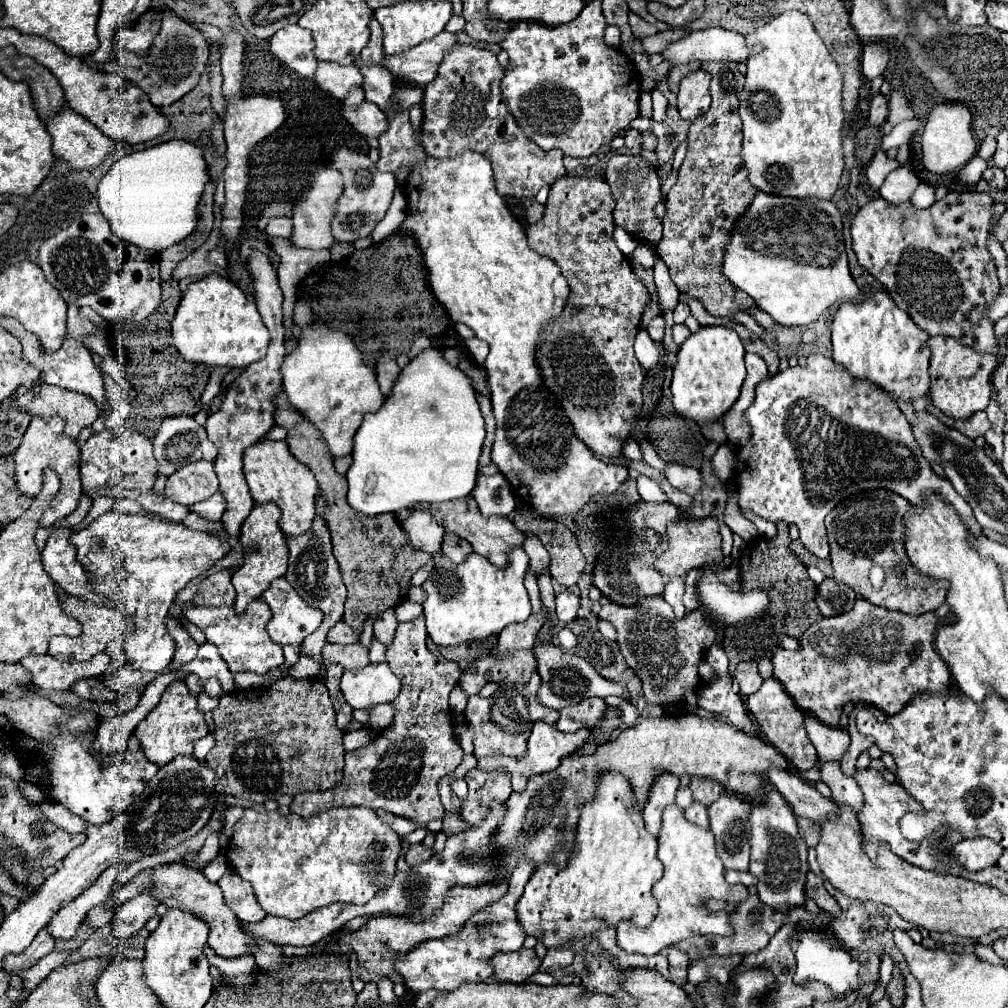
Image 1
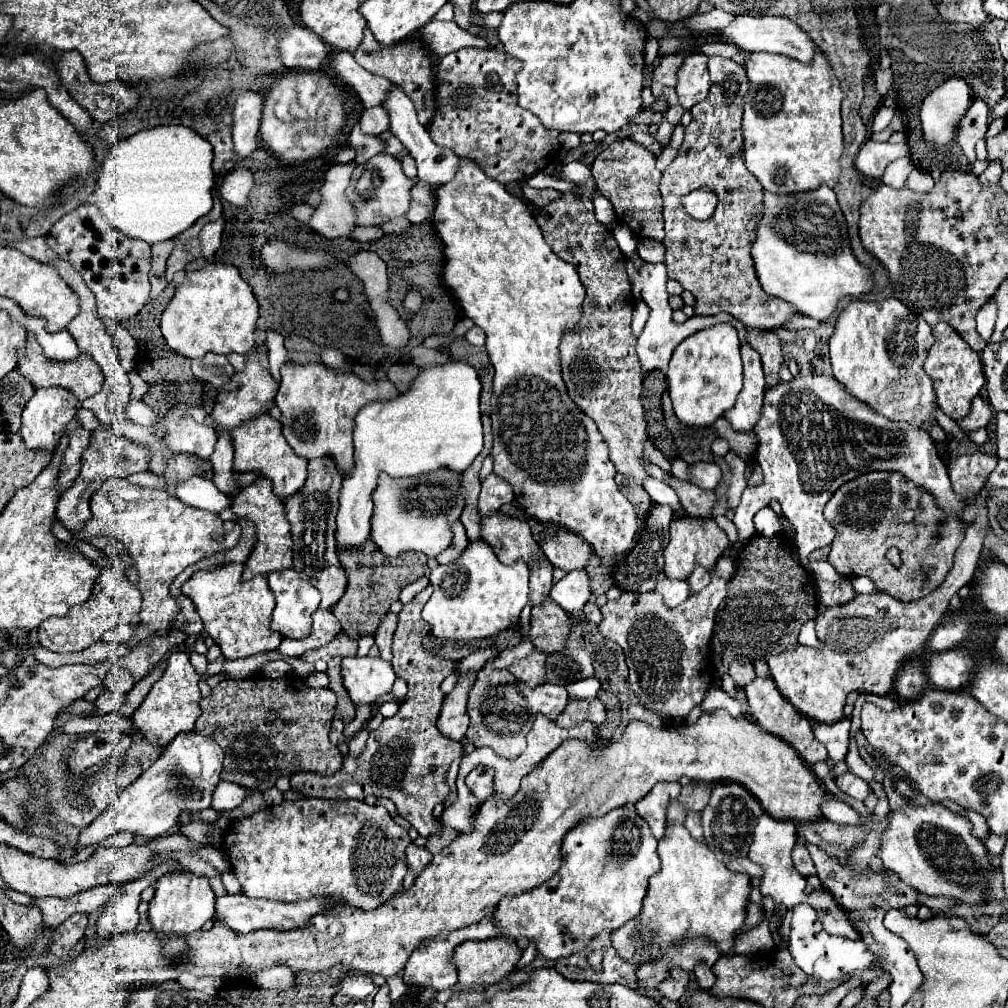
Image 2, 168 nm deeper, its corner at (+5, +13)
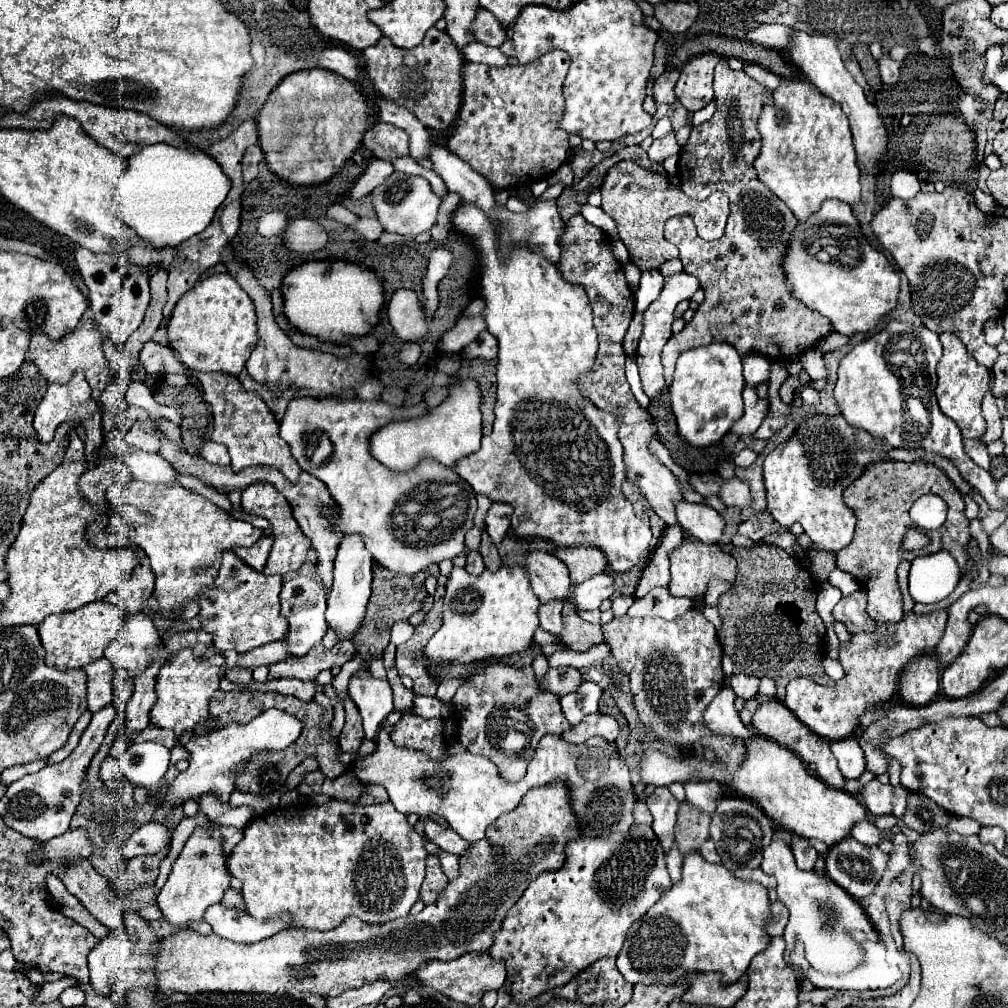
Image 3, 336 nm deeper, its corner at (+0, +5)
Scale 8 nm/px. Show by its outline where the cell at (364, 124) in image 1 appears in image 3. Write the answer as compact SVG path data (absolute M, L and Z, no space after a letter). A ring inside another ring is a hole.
M378 122L364 134L364 146L380 160L408 156L408 134L392 124Z

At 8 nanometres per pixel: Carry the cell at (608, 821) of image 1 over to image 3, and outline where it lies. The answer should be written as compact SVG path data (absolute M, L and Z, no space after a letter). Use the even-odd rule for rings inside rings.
M648 824L632 826L628 834L610 834L608 838L576 838L566 844L566 862L556 872L544 872L536 878L528 890L524 890L520 902L512 908L512 914L504 920L500 932L496 932L494 944L488 950L492 958L506 960L508 980L514 1000L528 1002L540 992L556 988L572 980L580 970L588 968L592 962L618 956L626 940L628 928L642 918L648 908L660 900L660 894L672 884L664 850Z

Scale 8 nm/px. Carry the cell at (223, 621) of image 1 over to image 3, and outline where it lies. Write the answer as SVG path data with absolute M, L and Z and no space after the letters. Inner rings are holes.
M230 550L224 552L222 566L218 576L214 578L214 586L202 588L196 600L200 606L202 630L214 634L216 650L236 650L238 654L244 654L268 642L282 640L288 632L288 624L280 616L280 586L280 576L264 576L260 572L254 572L252 568L244 566L240 558L234 558Z

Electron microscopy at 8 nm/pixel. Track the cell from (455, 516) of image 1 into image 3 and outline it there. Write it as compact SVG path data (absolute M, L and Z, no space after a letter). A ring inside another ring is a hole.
M530 550L524 554L524 566L540 602L568 598L570 594L568 568L556 556L542 550Z

